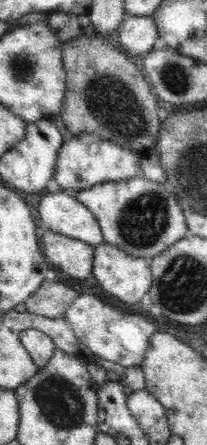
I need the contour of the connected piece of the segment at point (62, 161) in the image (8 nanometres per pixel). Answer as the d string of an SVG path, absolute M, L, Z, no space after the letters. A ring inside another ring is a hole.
M89 133L73 135L72 139L64 141L59 148L53 179L65 192L72 193L97 183L127 180L141 175L140 155L141 153L129 151L117 141L101 139L97 135ZM67 189L71 189L71 191L67 191Z

